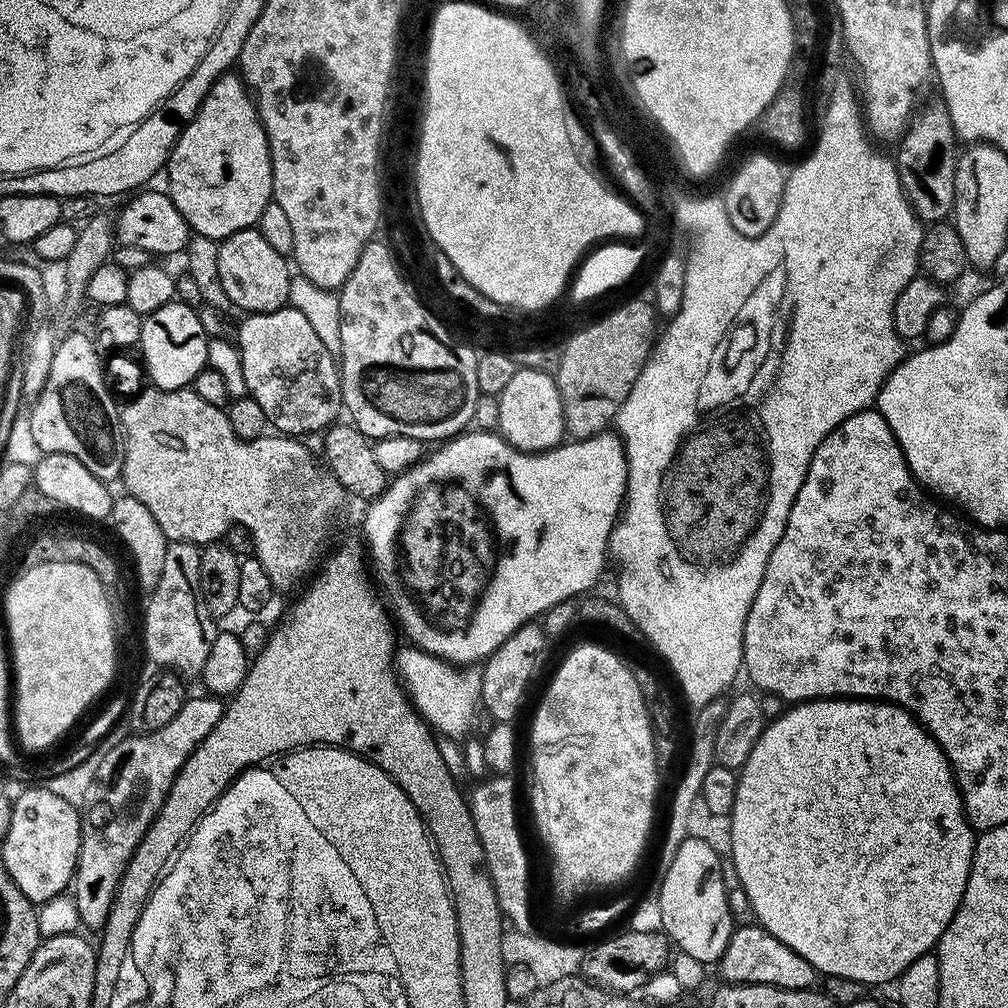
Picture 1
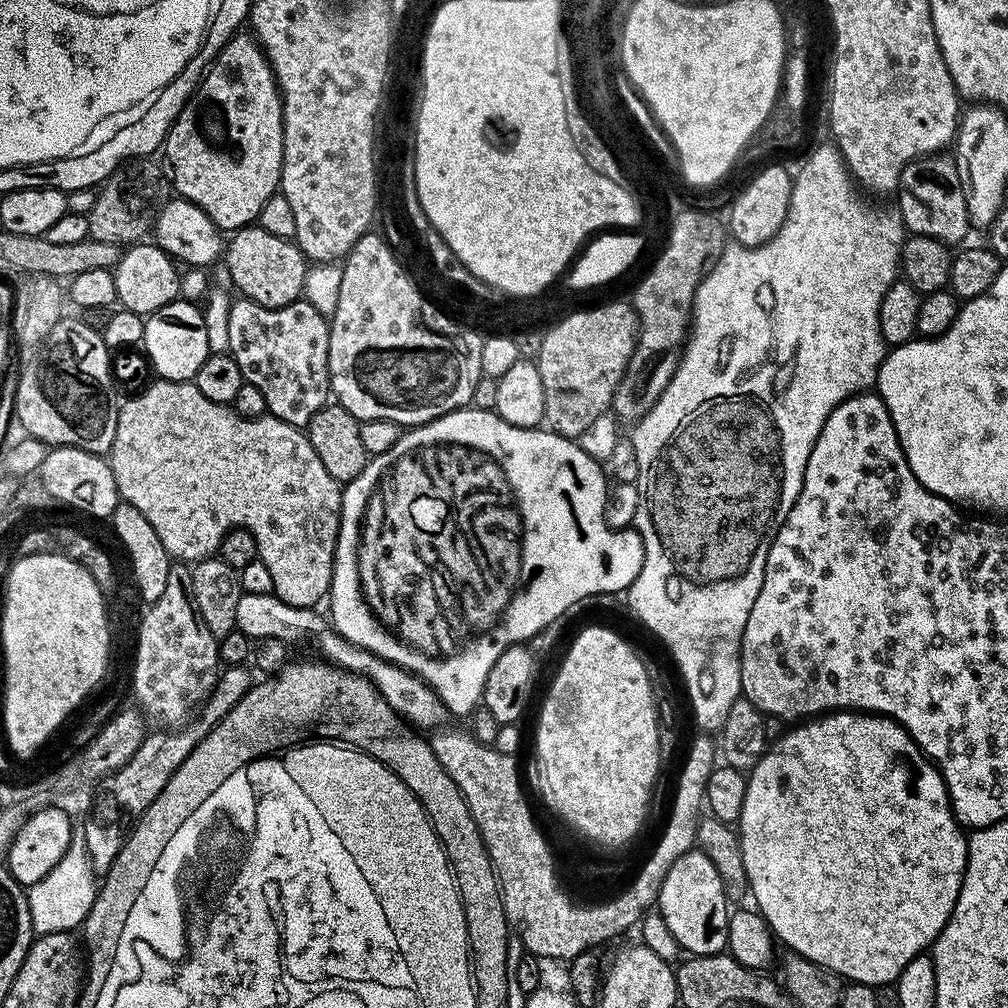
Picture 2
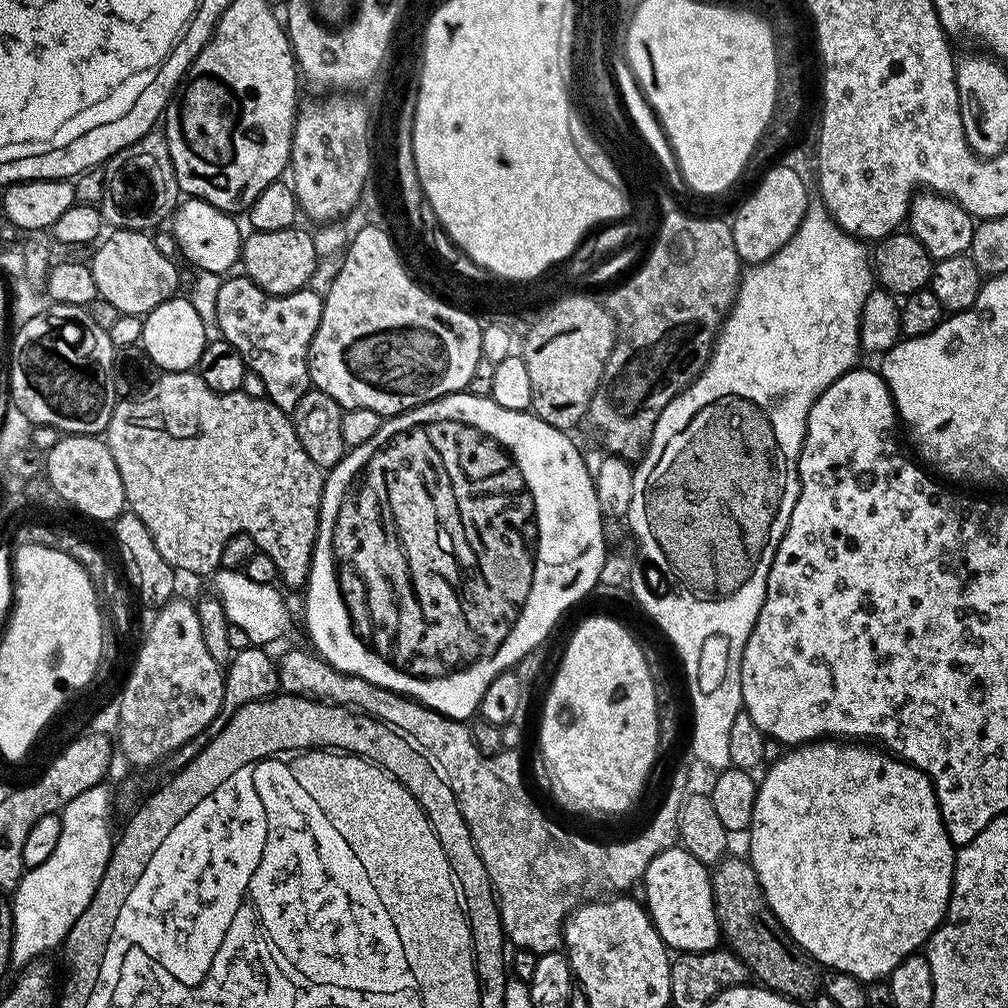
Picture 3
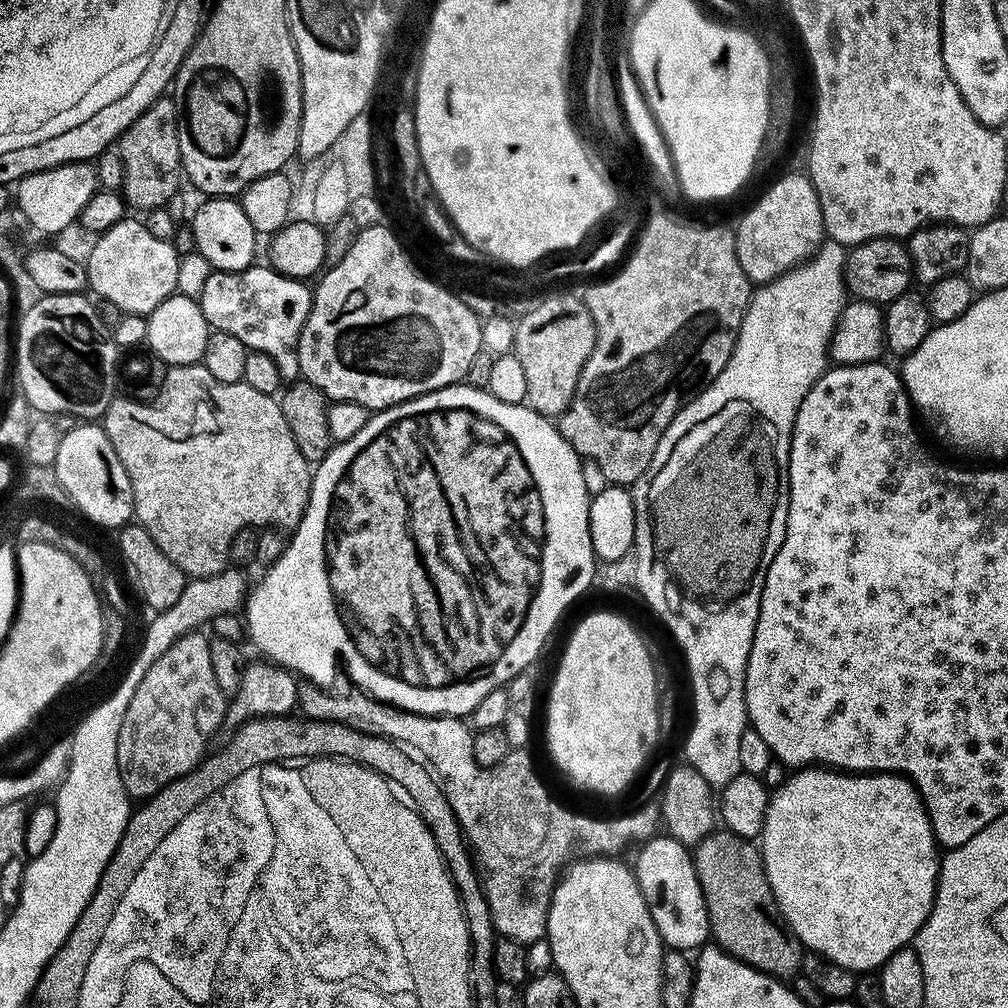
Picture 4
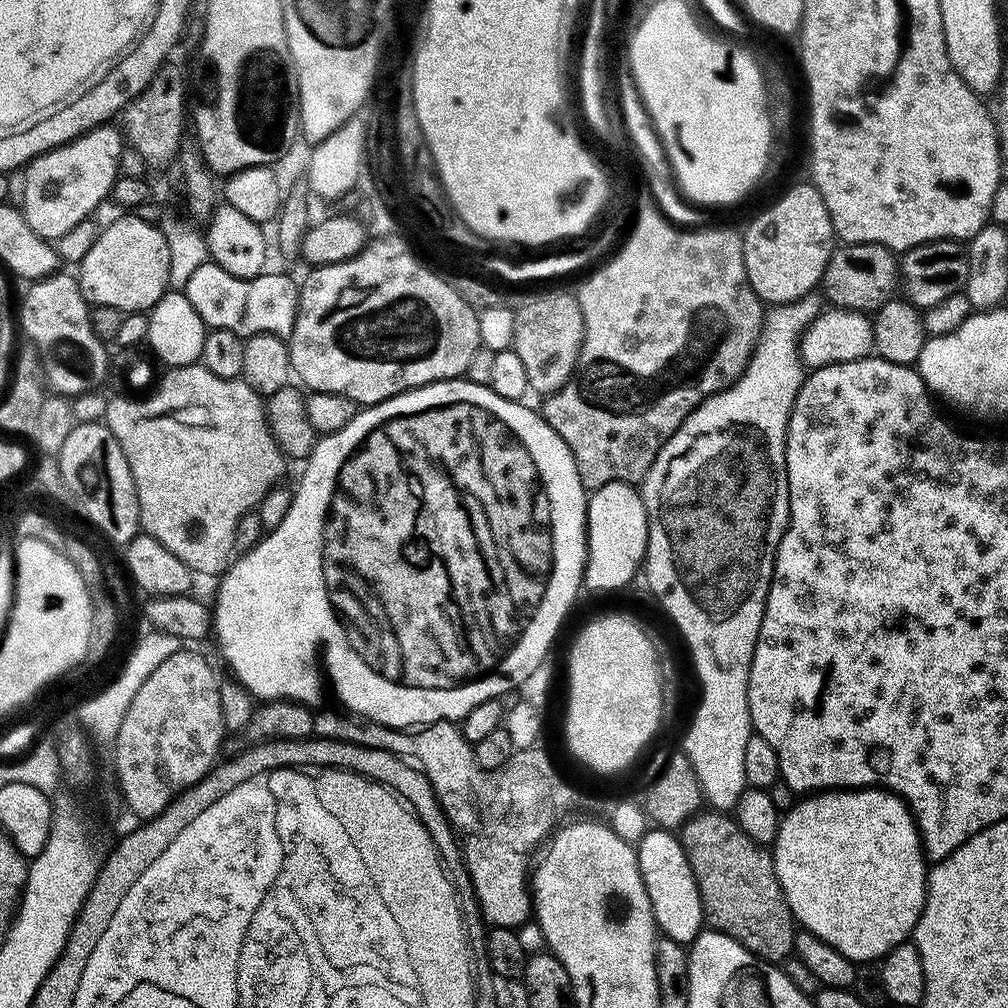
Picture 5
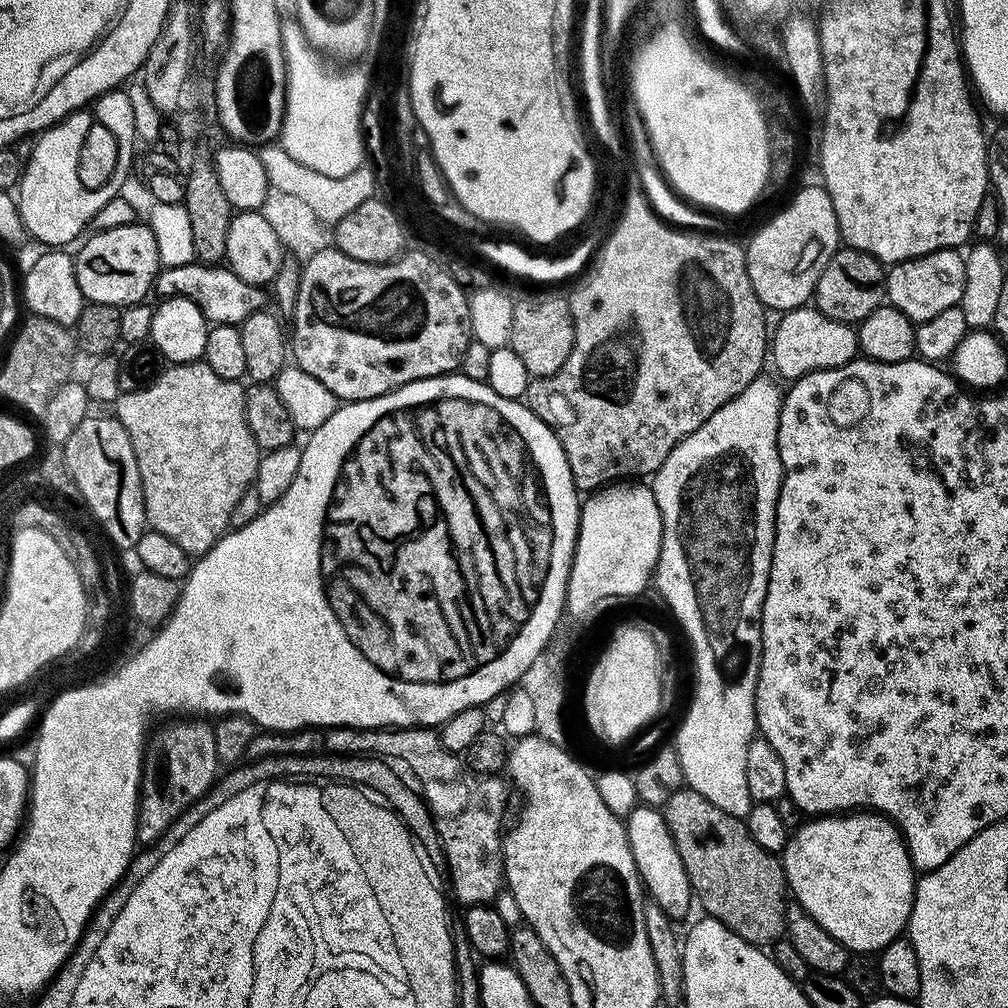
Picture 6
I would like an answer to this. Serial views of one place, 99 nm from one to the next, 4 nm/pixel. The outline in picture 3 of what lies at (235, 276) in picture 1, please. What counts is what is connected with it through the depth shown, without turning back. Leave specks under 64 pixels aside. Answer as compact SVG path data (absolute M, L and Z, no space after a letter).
M293 226L286 230L270 230L269 232L249 231L240 245L239 263L243 275L250 277L260 291L270 296L285 296L297 292L300 288L309 287L312 275L316 272L318 257L315 254L313 233L301 226Z

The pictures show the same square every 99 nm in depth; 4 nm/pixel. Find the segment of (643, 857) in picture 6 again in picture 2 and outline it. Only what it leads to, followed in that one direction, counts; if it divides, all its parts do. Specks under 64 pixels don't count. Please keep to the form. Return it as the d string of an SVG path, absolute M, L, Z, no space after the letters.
M693 850L682 854L682 858L670 866L662 881L658 912L659 908L669 934L685 948L685 953L709 956L727 949L730 901L724 892L724 883L718 870L714 870L714 862L710 862L706 854Z

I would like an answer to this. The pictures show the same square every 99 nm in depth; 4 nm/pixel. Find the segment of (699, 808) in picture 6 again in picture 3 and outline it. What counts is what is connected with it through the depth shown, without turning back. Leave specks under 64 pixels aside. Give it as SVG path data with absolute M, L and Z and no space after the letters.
M731 856L721 860L710 872L712 897L720 923L721 937L763 987L789 996L791 1000L807 1002L815 992L821 991L821 969L813 963L807 952L796 945L794 938L790 938L776 920L766 902L764 892L760 889L751 863L747 859L739 860L738 857Z

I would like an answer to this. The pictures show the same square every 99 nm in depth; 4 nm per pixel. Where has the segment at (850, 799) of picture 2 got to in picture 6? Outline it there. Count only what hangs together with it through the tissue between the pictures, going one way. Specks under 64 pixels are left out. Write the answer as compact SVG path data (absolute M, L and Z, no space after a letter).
M856 810L851 814L833 814L805 819L800 827L789 835L788 844L782 853L782 863L784 865L784 878L788 882L791 899L799 904L806 914L810 914L810 918L814 918L814 922L818 922L818 926L822 926L822 930L826 930L826 934L838 938L838 942L842 942L842 946L846 946L849 953L879 953L880 949L897 940L901 933L907 929L910 910L916 893L918 873L912 867L912 859L908 853L906 842L903 836L900 835L899 828L887 816L881 816L871 810Z

